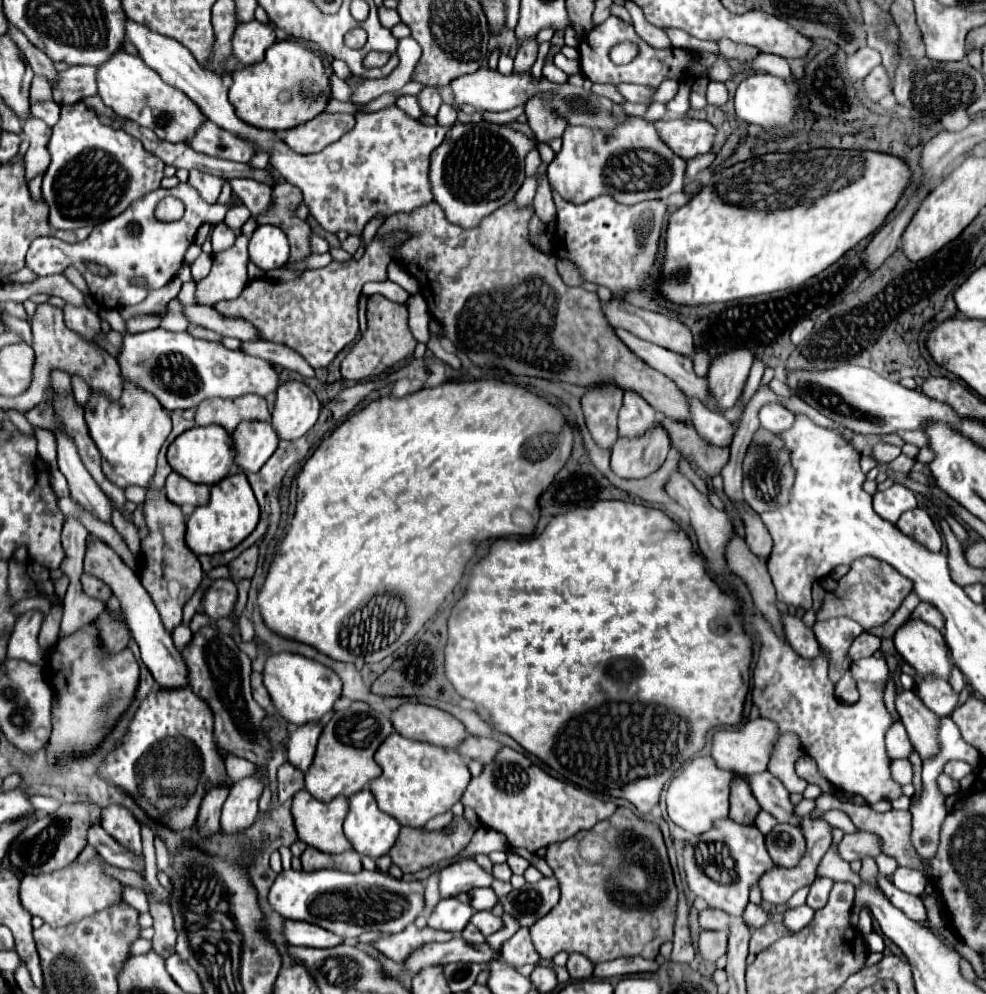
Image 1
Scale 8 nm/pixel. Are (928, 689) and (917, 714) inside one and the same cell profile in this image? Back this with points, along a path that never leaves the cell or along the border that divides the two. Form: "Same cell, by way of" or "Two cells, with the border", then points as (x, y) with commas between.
Two cells, with the border (915, 690), (924, 706), (940, 717)

